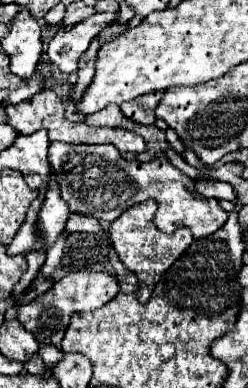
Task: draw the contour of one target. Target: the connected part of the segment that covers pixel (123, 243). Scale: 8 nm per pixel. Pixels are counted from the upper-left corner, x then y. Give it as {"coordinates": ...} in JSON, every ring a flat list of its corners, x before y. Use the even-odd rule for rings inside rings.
{"coordinates":[[152,199,142,201,136,207,130,207,128,211,124,211,112,225,110,225,110,239,112,245,116,249,116,253,120,255,120,261,124,263,124,267,128,271,132,271,138,277,138,301,146,303,152,295,152,281,156,277,160,277,182,253,184,249,194,241,192,233,186,231,186,227,180,227,176,233,166,235,162,231,158,231,152,223,152,215,156,213,156,203,152,203]]}

